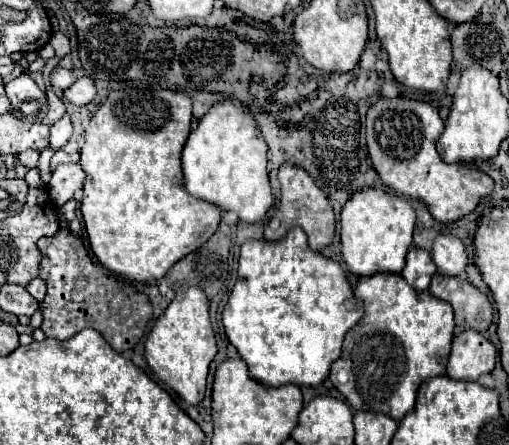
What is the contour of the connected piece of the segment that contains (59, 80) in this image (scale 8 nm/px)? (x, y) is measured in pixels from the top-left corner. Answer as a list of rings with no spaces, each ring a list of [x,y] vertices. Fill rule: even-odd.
[[[54,66],[54,68],[52,68],[52,72],[50,72],[50,84],[52,84],[54,88],[66,90],[74,80],[76,80],[76,78],[74,78],[74,74],[72,74],[70,70],[62,68],[62,66]]]

